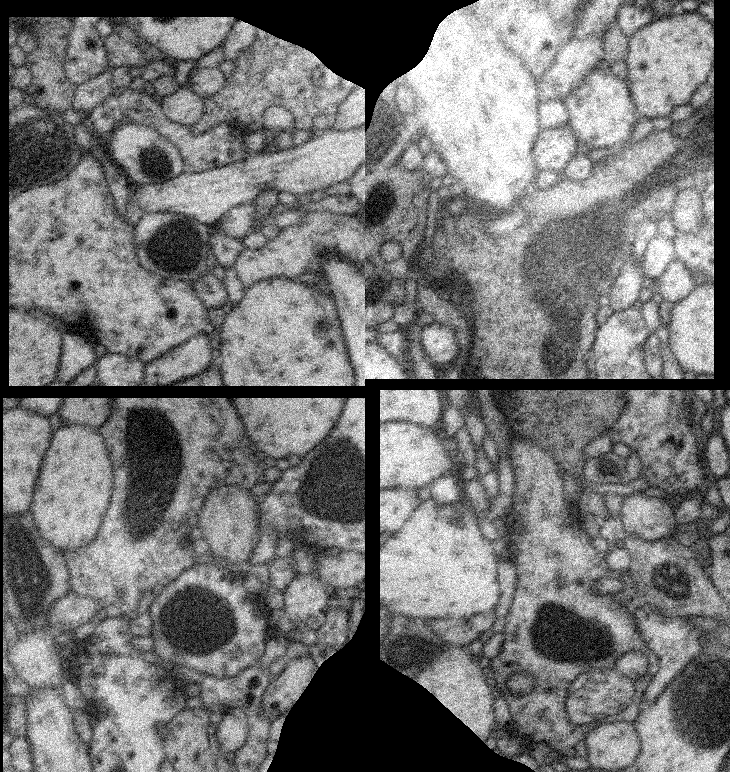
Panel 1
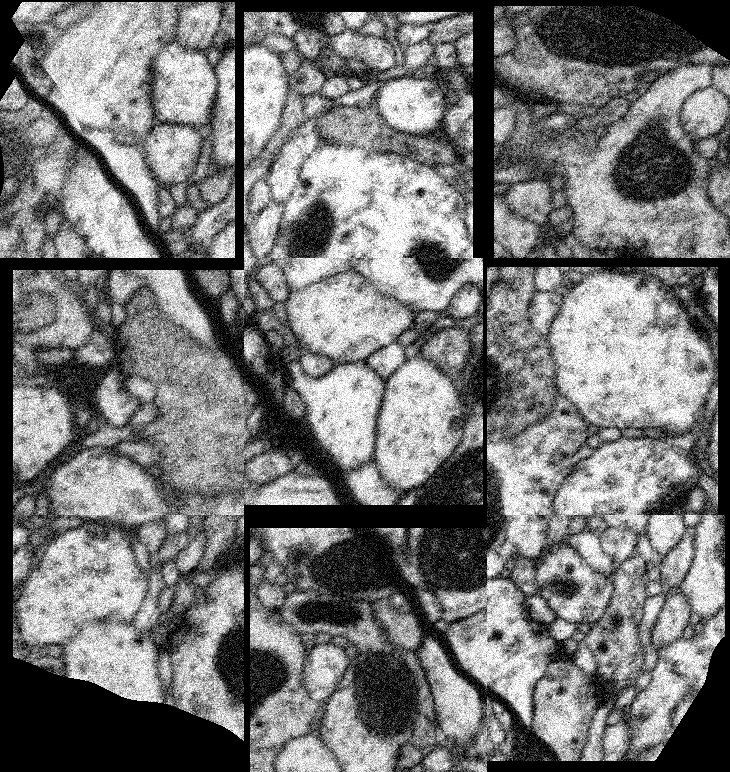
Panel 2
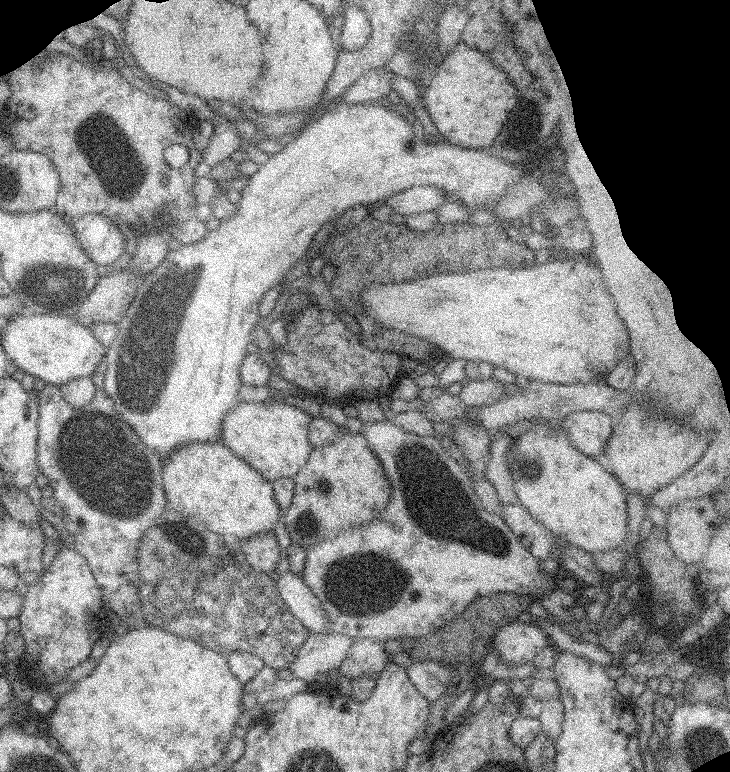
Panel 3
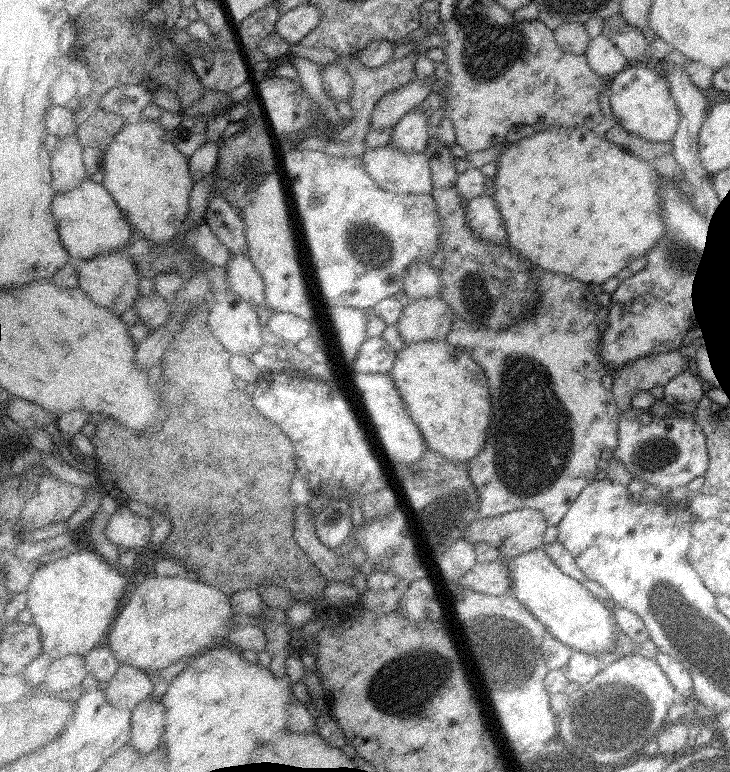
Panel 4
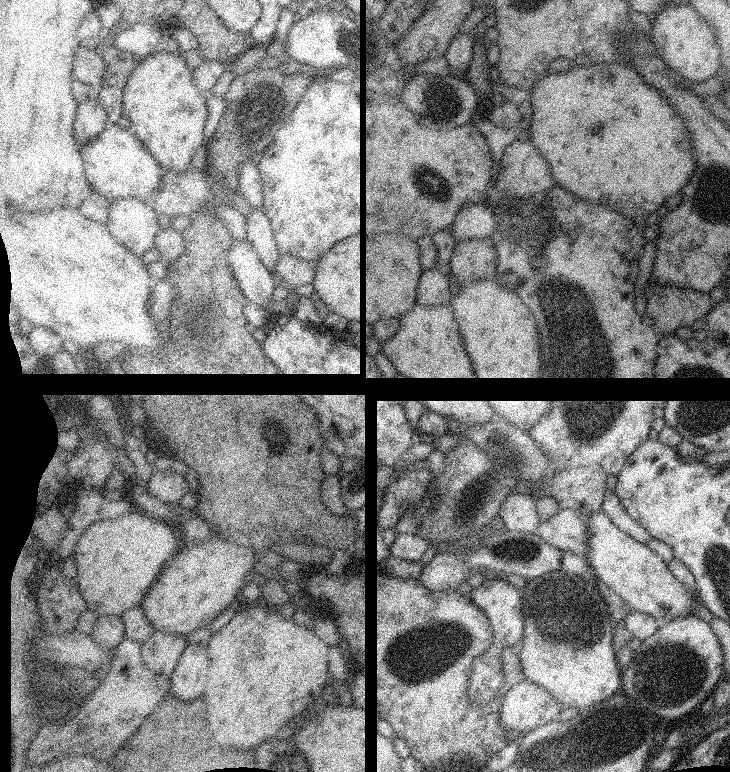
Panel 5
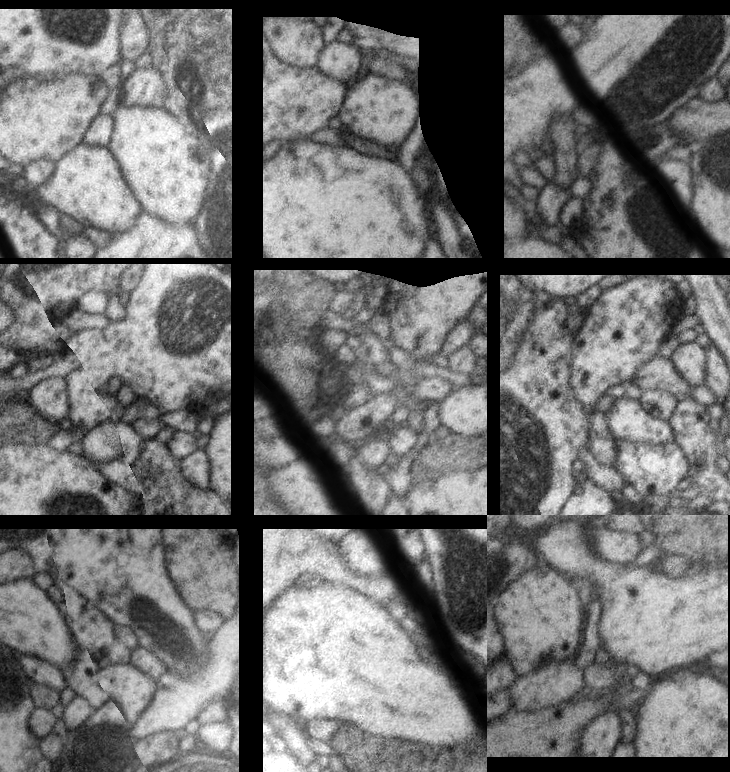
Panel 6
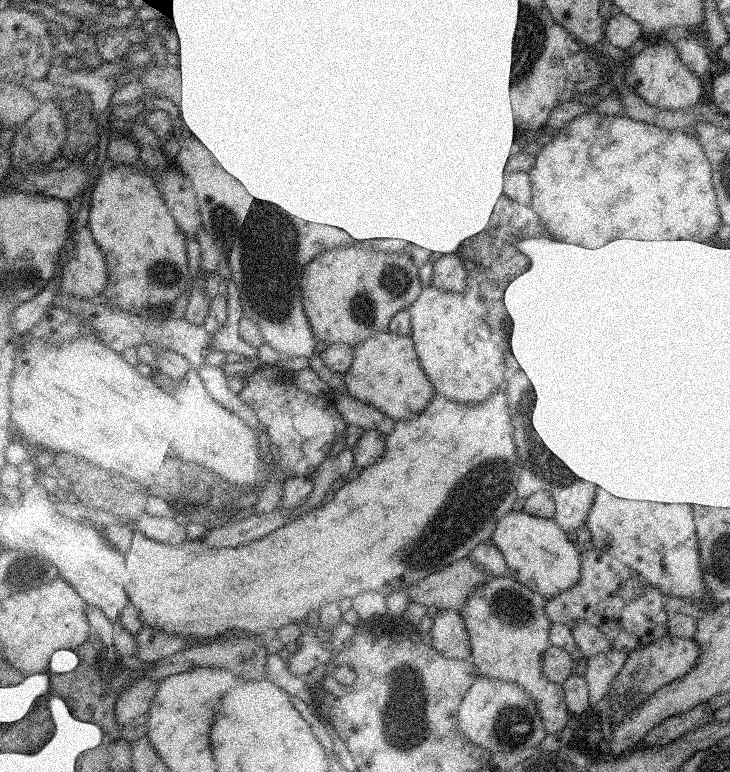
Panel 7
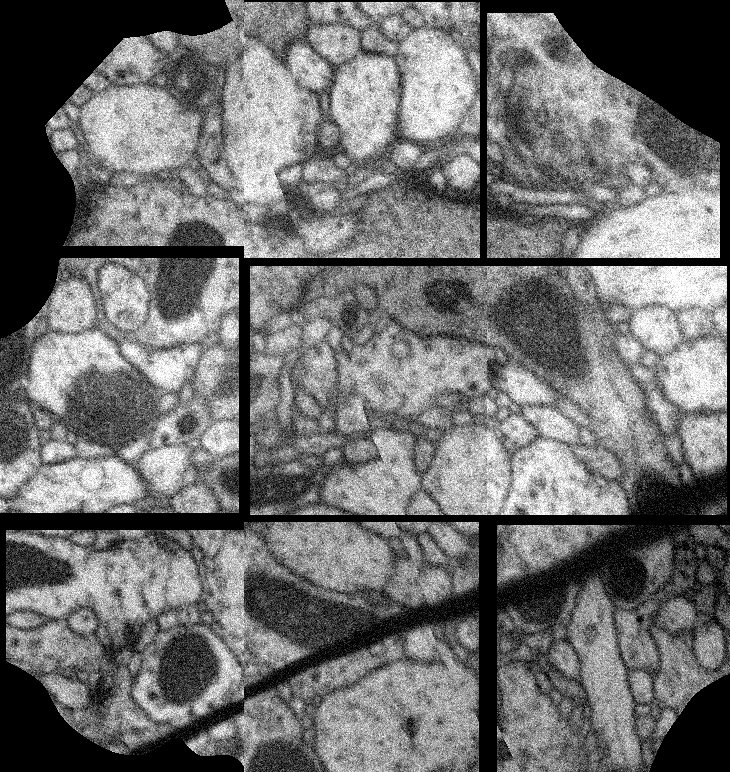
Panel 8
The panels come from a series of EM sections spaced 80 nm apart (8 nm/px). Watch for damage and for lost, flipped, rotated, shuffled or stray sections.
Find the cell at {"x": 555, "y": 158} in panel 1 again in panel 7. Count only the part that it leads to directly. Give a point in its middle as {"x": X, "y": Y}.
{"x": 86, "y": 275}

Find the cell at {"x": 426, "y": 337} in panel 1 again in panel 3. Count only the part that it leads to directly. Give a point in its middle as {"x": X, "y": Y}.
{"x": 419, "y": 199}

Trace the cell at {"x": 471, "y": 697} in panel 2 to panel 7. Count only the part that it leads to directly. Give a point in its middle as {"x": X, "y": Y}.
{"x": 539, "y": 553}

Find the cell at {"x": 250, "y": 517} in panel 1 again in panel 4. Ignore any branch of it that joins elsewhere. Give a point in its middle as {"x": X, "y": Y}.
{"x": 658, "y": 370}

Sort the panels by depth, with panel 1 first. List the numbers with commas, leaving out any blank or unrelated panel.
1, 8, 5, 4, 2, 6, 3, 7

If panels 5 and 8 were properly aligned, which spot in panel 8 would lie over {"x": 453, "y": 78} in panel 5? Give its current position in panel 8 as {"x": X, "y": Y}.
{"x": 546, "y": 625}

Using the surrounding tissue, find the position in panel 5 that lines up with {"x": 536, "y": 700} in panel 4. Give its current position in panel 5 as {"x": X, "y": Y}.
{"x": 602, "y": 656}

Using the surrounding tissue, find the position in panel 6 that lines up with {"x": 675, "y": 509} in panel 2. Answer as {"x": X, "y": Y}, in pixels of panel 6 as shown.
{"x": 682, "y": 322}

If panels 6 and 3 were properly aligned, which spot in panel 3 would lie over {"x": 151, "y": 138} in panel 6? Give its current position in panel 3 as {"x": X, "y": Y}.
{"x": 232, "y": 505}

